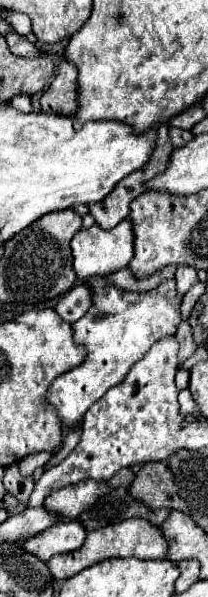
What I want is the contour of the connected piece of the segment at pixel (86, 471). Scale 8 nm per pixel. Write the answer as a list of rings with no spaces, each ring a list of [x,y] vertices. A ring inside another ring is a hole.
[[[165,335],[149,349],[143,359],[139,359],[129,369],[125,381],[109,389],[105,397],[101,397],[101,401],[91,405],[89,413],[85,413],[83,417],[81,441],[67,455],[67,459],[63,459],[59,465],[49,467],[41,475],[29,497],[31,507],[43,505],[45,497],[61,487],[85,479],[109,481],[119,469],[165,461],[169,455],[173,455],[175,451],[171,451],[169,443],[177,441],[179,431],[183,429],[175,387],[177,365],[179,341],[175,335]]]

